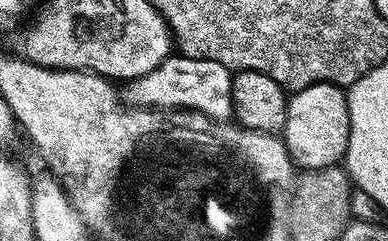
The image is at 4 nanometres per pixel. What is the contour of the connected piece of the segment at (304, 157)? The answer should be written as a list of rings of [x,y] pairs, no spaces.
[[[315,82],[289,96],[283,129],[285,149],[301,170],[331,168],[345,159],[349,145],[349,97],[346,89],[331,82]]]

